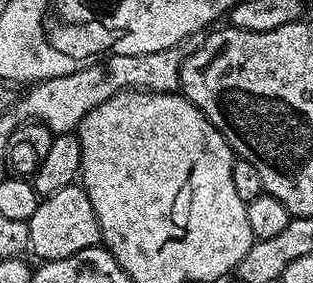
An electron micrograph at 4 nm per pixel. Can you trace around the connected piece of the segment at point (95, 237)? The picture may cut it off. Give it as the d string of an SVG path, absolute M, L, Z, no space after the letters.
M77 182L44 197L27 223L28 251L34 252L41 262L67 258L71 254L79 254L79 250L95 248L102 243L99 222L95 218L95 206L91 206L91 198L87 198L85 189Z

